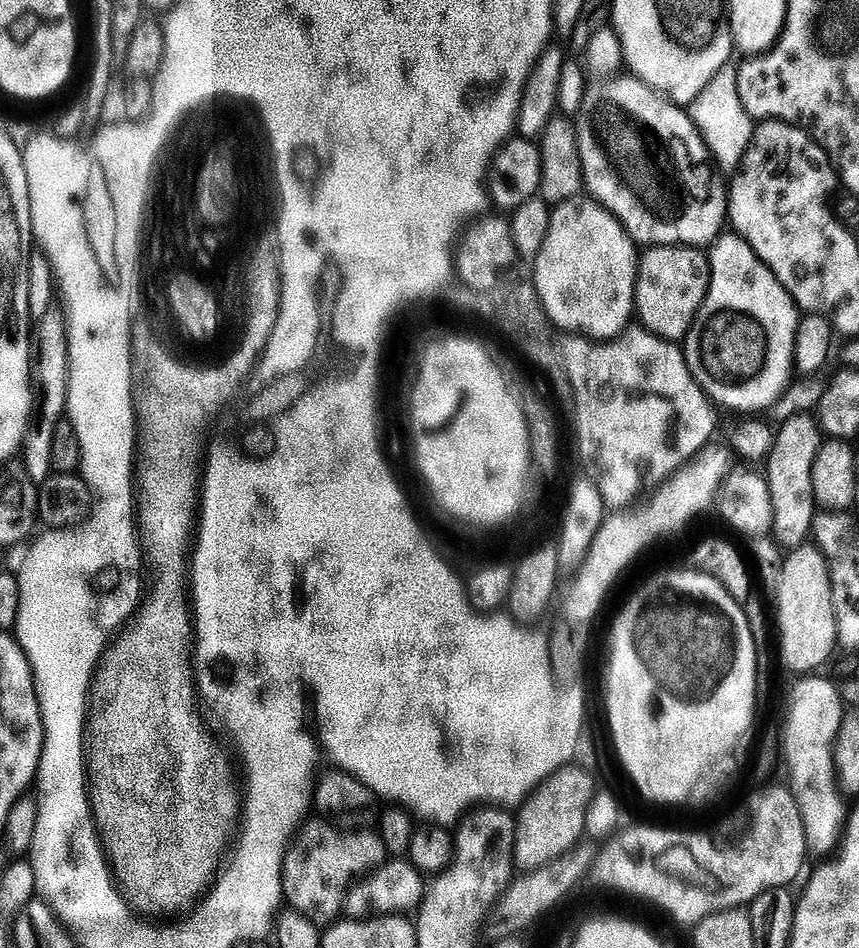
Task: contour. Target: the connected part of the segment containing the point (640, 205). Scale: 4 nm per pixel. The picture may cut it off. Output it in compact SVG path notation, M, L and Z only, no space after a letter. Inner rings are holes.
M621 75L619 78L609 79L607 82L597 83L600 84L597 88L589 87L584 93L584 104L574 120L587 195L595 200L597 204L602 204L604 209L614 216L617 222L627 230L629 236L632 237L637 245L683 246L685 248L707 249L720 239L722 233L725 231L726 221L729 219L728 188L726 187L725 181L724 184L720 181L719 174L721 175L721 173L714 163L714 157L711 152L709 152L705 144L705 139L701 136L695 121L692 120L691 115L689 115L685 109L683 112L683 110L676 105L679 103L673 102L669 97L657 92L656 89L651 88L649 84L644 84L631 75L624 75Z

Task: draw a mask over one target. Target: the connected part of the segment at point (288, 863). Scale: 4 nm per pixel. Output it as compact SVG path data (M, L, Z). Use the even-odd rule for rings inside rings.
M316 818L316 821L305 823L298 835L291 841L284 854L283 899L291 911L306 917L307 920L321 926L331 926L341 919L344 900L353 885L361 878L380 868L389 859L379 835L372 830L341 830L331 822Z

